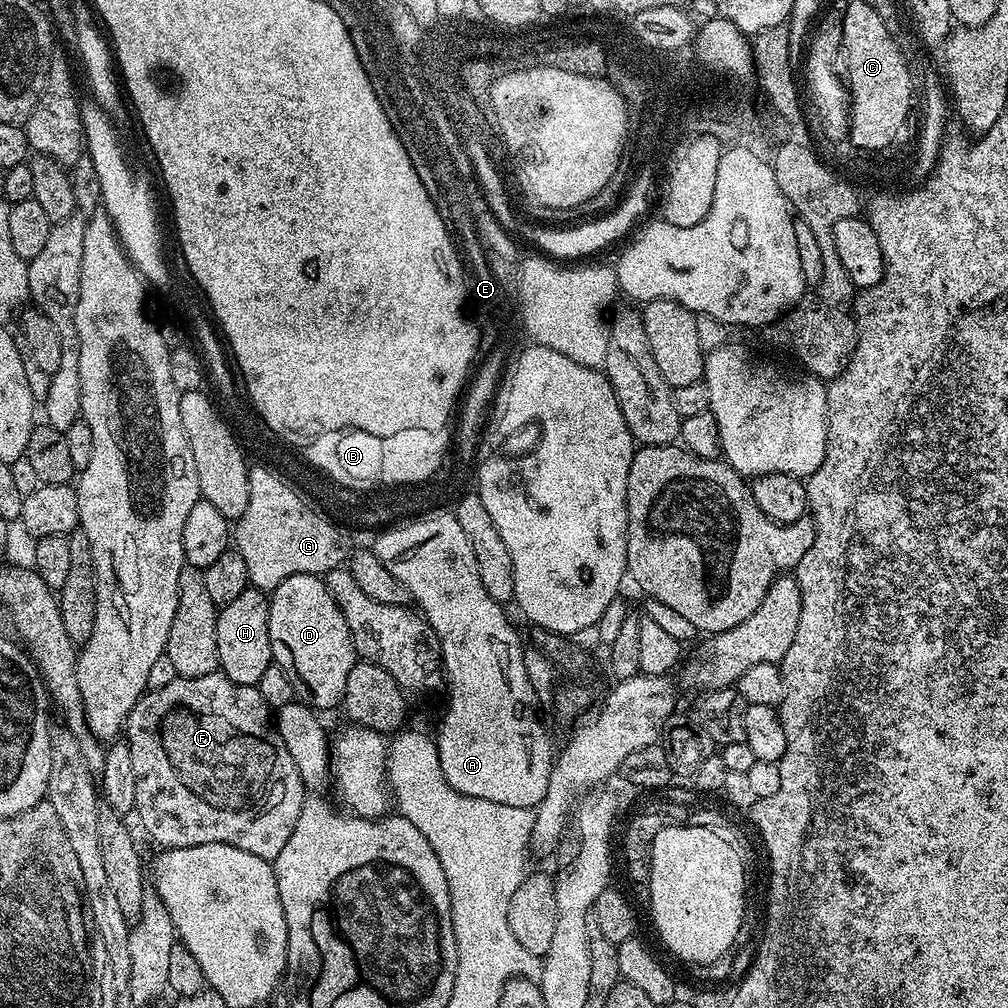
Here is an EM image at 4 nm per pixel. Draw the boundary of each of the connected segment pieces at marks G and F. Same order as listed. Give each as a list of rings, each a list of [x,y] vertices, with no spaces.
[[[249,467],[250,498],[246,502],[246,510],[242,510],[240,519],[234,524],[234,550],[242,554],[242,562],[246,562],[249,585],[262,592],[271,593],[272,589],[294,574],[323,577],[330,569],[341,567],[346,560],[344,540],[340,537],[341,529],[311,504],[312,509],[307,504],[309,501],[299,492],[300,497],[295,492],[297,489],[283,475],[277,474],[271,467],[261,467]]]
[[[217,670],[202,678],[177,678],[170,686],[162,686],[145,691],[140,701],[130,710],[126,721],[126,743],[130,750],[130,759],[134,761],[134,790],[136,791],[136,807],[134,816],[140,819],[148,836],[161,849],[189,848],[190,846],[206,846],[207,844],[225,844],[238,846],[238,850],[246,850],[246,854],[254,854],[263,860],[274,862],[278,854],[282,854],[282,846],[294,834],[294,826],[298,826],[298,818],[302,814],[302,806],[306,799],[306,789],[298,774],[298,766],[294,766],[294,758],[290,758],[290,750],[286,750],[286,742],[278,734],[274,723],[273,709],[262,698],[259,687],[242,686],[230,682],[224,673]]]

